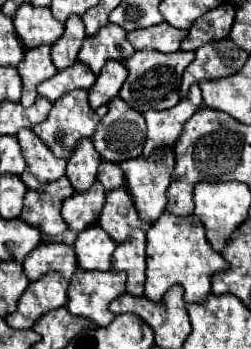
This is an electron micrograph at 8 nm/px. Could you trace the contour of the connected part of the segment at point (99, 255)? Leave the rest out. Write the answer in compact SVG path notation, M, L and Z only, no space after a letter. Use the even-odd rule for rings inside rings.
M94 225L92 229L78 233L74 249L78 255L78 265L82 269L88 269L88 271L112 269L110 257L112 257L112 251L116 249L116 243L100 225Z

